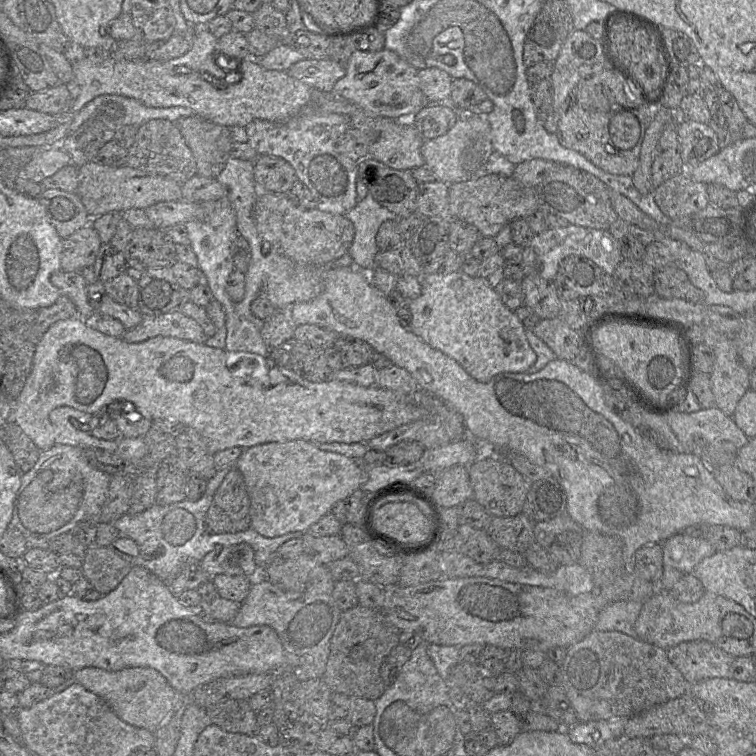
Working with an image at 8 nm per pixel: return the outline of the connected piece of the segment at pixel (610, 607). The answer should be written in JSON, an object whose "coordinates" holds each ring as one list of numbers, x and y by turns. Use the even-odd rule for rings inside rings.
{"coordinates":[[620,599,609,603,598,615,596,631,617,631,638,638,635,622,645,601]]}

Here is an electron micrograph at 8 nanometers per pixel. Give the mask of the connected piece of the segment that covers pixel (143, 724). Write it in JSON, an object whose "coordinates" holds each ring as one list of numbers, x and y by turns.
{"coordinates":[[85,667,75,671,77,683,103,699,112,711,124,722,154,733,174,711,177,692,156,670,148,667,124,668,107,671]]}

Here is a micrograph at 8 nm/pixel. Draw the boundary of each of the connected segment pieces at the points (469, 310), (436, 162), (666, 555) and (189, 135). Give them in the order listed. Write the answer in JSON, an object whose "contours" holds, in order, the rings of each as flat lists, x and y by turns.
{"contours":[[[459,270,449,274,423,275,421,284,420,296,408,300,411,312,409,329,431,347,458,362,471,377,486,382,500,373,527,373,535,363,536,354,526,338,526,328,482,278,470,277]],[[460,111,458,112,458,118,454,126,447,133,437,138,423,141,420,152,424,159,424,166,433,173,436,181,443,182,447,185,466,181,472,177,472,174,469,174,463,168,461,164,461,155,475,139,489,138,490,125,487,120,487,115]],[[683,532,666,539,661,547,663,566,673,567,683,574,693,574,695,567,704,558,717,552,706,538,693,537]],[[193,115,174,122,196,162,199,176,216,179,230,157,230,128]]]}

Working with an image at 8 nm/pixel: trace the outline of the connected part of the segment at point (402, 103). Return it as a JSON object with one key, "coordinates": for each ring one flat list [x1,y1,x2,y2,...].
{"coordinates":[[354,50,345,69,346,74,335,83,332,93,354,103,371,116,407,123,410,116,428,105,420,90,418,70,391,50]]}

